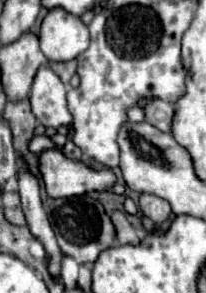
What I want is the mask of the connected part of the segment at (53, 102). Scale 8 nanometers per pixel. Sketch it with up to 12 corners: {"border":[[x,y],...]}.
{"border":[[49,67],[31,87],[33,115],[45,127],[71,125],[67,87]]}

